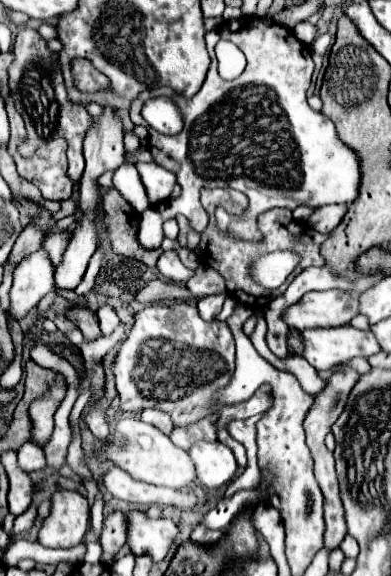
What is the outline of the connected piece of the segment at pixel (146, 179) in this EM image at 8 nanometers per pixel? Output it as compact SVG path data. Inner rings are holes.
M138 163L136 167L138 167L140 179L146 187L148 203L156 205L156 203L166 201L174 189L174 185L176 185L174 173L162 169L160 165L154 165L154 163Z

